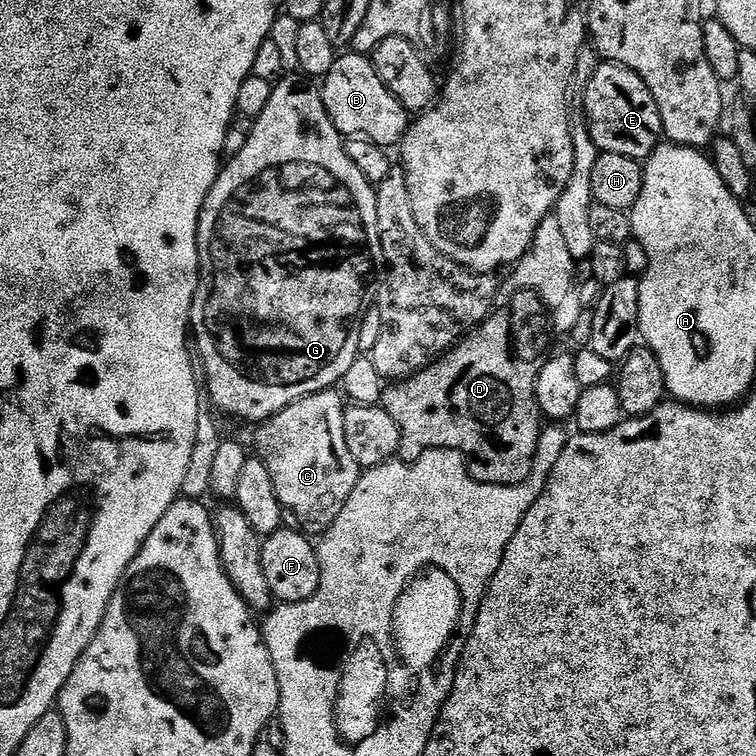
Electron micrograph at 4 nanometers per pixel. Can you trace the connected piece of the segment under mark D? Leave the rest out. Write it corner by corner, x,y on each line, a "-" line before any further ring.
496,310
459,344
407,381
408,396
412,399
408,408
412,412
428,411
424,416
429,428
427,443
463,452
468,459
468,471
475,480
483,484
521,484
530,478
542,435
542,413
532,380
536,372
512,364
508,352
508,315

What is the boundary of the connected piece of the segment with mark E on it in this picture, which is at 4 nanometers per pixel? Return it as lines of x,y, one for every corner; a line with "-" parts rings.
601,63
594,74
590,87
590,112
592,116
596,115
594,128
599,139
604,144
608,143
605,144
607,151
626,154
626,158
641,162
647,160
664,136
662,115
658,102
654,102
654,94
650,94
646,82
642,82
634,70
623,68
620,64

